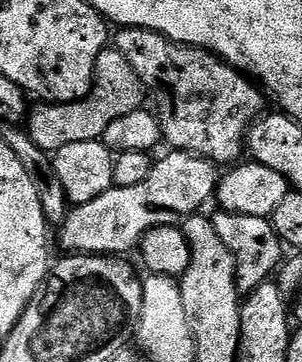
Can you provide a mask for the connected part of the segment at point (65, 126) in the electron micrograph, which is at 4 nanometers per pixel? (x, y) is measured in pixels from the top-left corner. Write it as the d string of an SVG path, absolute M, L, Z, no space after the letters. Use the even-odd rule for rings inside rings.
M107 46L96 58L94 85L89 94L71 104L42 104L35 112L33 109L28 116L28 135L35 146L47 154L53 154L64 146L72 146L72 142L101 140L104 130L108 130L108 122L116 122L116 118L132 114L132 110L143 107L143 104L144 89L136 70L132 70L124 54Z

